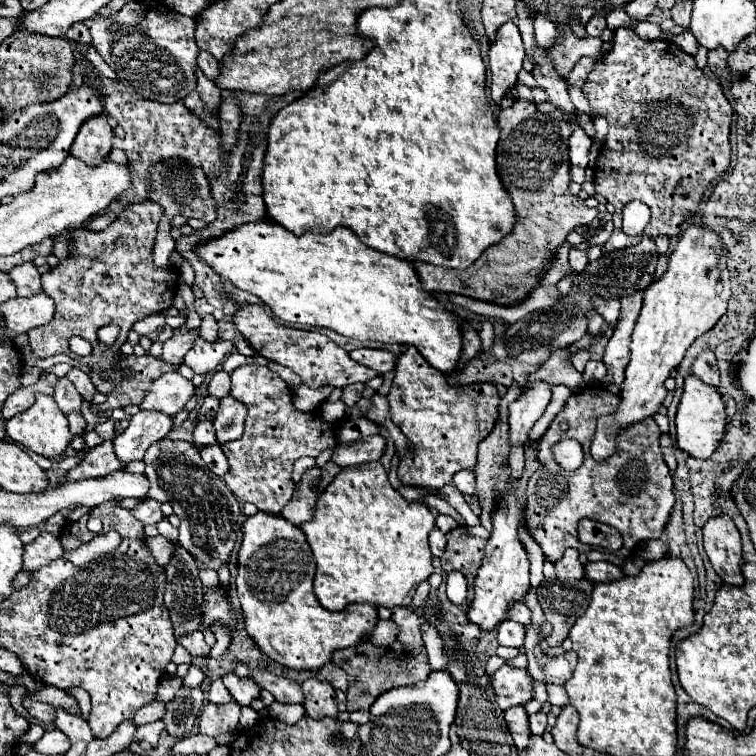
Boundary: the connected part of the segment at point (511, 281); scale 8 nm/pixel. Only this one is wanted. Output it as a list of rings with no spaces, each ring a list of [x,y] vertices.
[[[515,101],[513,107],[499,113],[497,125],[501,129],[497,173],[515,203],[515,227],[499,243],[487,247],[471,267],[461,271],[411,261],[421,287],[429,293],[459,293],[497,305],[517,305],[539,285],[545,259],[557,251],[567,233],[597,217],[595,207],[585,207],[583,199],[569,193],[567,139],[571,137],[571,127],[565,119],[551,119],[539,113],[535,103]]]

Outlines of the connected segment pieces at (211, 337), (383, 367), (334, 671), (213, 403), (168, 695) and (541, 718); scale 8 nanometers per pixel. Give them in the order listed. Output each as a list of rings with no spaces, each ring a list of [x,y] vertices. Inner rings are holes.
[[[205,315],[201,321],[201,337],[205,341],[217,341],[217,321],[213,315]]]
[[[355,349],[349,355],[357,363],[375,369],[379,375],[385,375],[395,369],[395,355],[387,349]]]
[[[333,661],[325,663],[325,665],[317,671],[317,677],[319,677],[321,681],[329,681],[335,689],[347,691],[347,673],[345,673],[339,665],[335,665]]]
[[[205,397],[203,399],[203,405],[201,405],[201,409],[199,409],[199,413],[197,413],[197,421],[201,421],[203,417],[215,417],[215,413],[217,413],[217,405],[219,405],[219,401],[217,401],[217,397]]]
[[[165,675],[163,681],[159,683],[159,693],[155,699],[157,701],[171,701],[179,689],[181,689],[181,679],[175,675]]]
[[[543,711],[529,715],[529,728],[534,735],[543,735],[547,729],[547,715]]]

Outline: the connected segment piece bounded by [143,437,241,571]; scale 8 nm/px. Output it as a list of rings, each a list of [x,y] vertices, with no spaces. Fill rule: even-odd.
[[[165,437],[147,449],[143,461],[147,463],[145,473],[151,481],[149,497],[157,499],[159,503],[171,503],[173,513],[181,519],[179,543],[207,567],[217,571],[229,561],[239,537],[241,509],[235,495],[227,489],[225,481],[203,465],[199,451],[189,441],[173,441]]]

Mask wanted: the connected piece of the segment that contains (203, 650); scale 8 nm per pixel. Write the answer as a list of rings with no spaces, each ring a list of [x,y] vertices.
[[[197,629],[193,633],[187,633],[187,635],[181,635],[179,637],[179,643],[191,653],[191,655],[207,655],[209,653],[209,647],[205,645],[203,641],[203,633]]]

